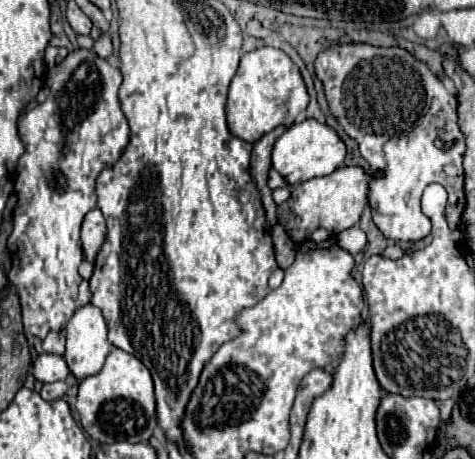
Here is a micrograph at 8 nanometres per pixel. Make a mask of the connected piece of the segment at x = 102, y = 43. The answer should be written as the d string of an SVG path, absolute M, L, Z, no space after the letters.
M101 34L95 40L95 52L99 58L109 58L111 56L111 38L107 34Z

